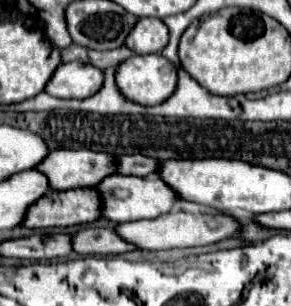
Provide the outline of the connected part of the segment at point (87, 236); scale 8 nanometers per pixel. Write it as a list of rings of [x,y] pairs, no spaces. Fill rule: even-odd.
[[[85,228],[73,236],[73,250],[83,256],[89,254],[117,256],[117,254],[133,252],[137,248],[135,244],[121,240],[115,228]]]

